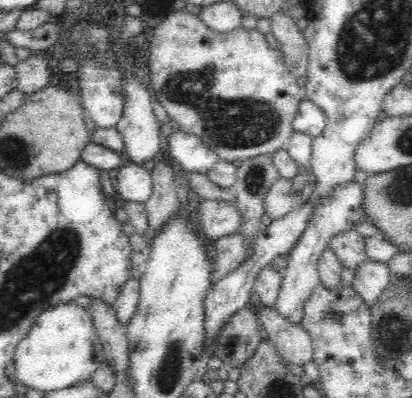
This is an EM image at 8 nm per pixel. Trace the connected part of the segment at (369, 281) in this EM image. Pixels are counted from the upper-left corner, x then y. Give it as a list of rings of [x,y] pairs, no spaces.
[[[369,258],[362,261],[354,270],[352,287],[371,309],[381,297],[381,293],[390,285],[391,275],[388,265]]]

